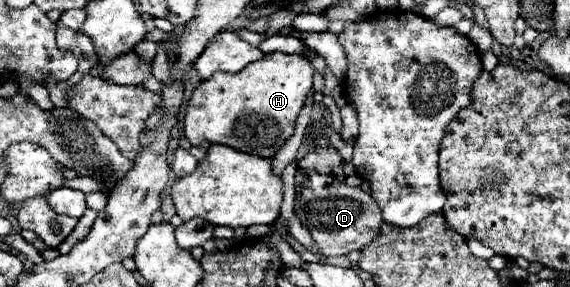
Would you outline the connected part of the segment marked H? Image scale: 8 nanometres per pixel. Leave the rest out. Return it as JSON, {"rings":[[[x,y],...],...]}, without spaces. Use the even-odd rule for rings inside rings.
{"rings":[[[267,53],[263,59],[249,63],[243,71],[237,73],[215,73],[211,79],[201,81],[193,91],[187,103],[185,115],[185,137],[191,145],[201,143],[221,143],[239,151],[255,153],[261,157],[273,157],[277,149],[291,137],[295,119],[305,103],[305,97],[313,89],[313,67],[305,55],[287,55],[287,53]]]}

